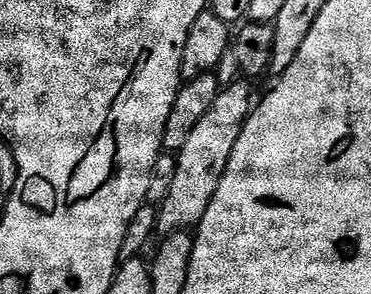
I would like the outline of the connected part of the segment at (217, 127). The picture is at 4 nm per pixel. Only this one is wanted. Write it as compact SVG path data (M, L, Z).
M242 79L231 87L221 90L215 99L211 111L199 119L195 131L191 131L187 143L176 154L177 170L171 182L171 191L167 191L167 199L160 202L157 209L157 233L168 235L192 230L207 215L207 207L211 207L211 199L215 199L215 191L219 191L219 179L223 179L223 171L227 171L227 163L231 159L231 151L235 151L235 142L245 126L255 104L253 89L248 80Z

